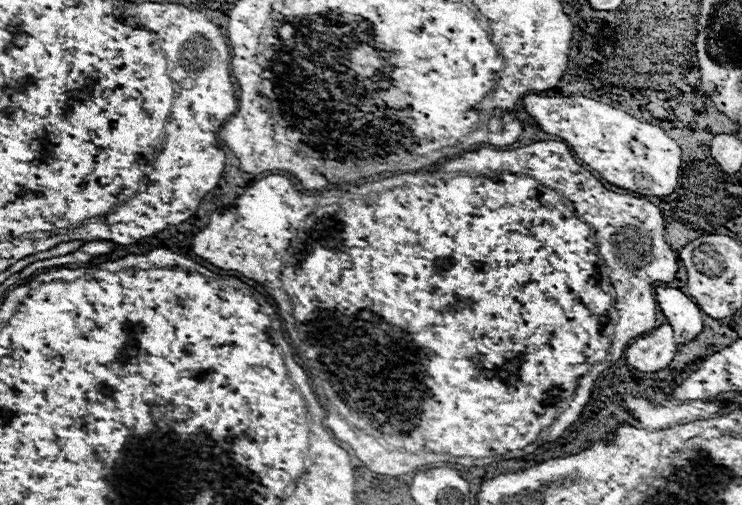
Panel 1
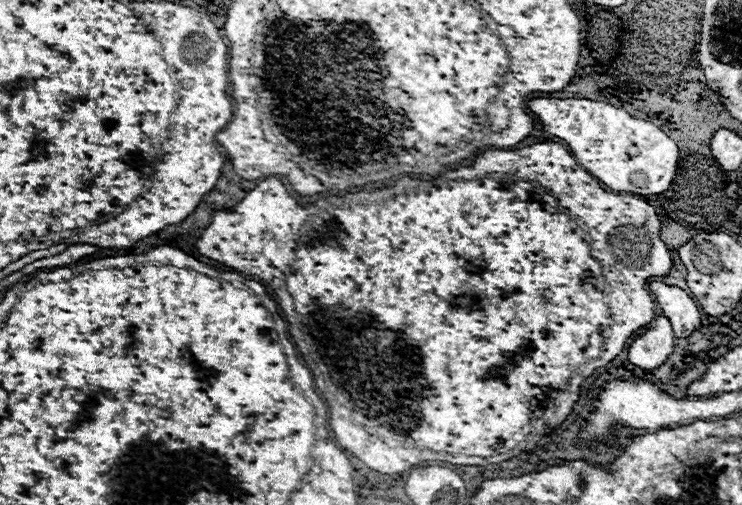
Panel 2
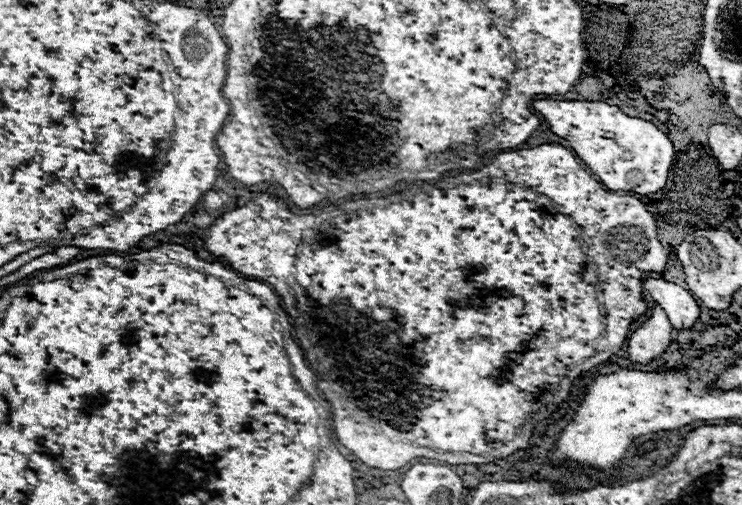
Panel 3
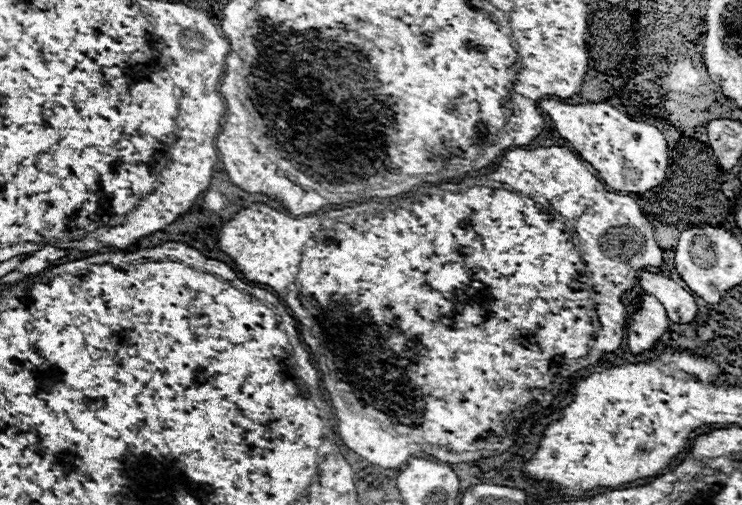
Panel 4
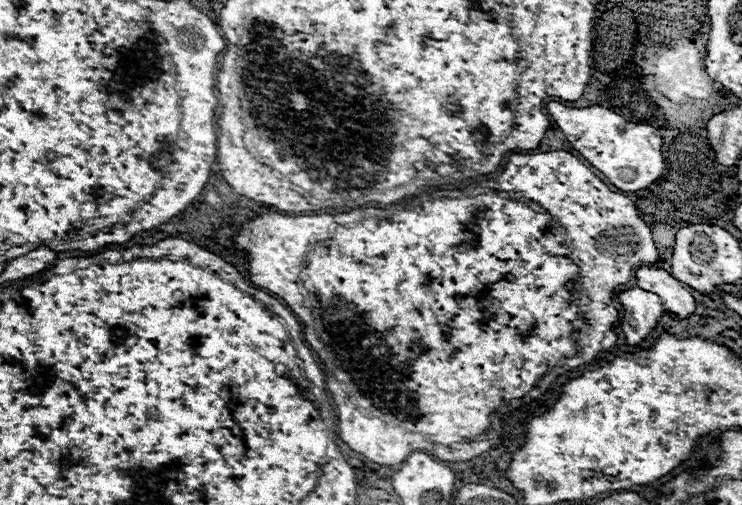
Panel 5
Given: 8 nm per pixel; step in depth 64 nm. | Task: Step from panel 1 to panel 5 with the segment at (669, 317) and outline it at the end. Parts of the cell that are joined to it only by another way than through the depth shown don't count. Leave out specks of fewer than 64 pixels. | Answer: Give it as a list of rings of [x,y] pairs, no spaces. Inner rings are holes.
[[[640,266],[636,272],[636,286],[648,292],[654,292],[662,308],[670,314],[676,314],[676,318],[686,318],[696,310],[696,302],[688,290],[682,288],[682,282],[670,276],[664,268],[648,268]]]

